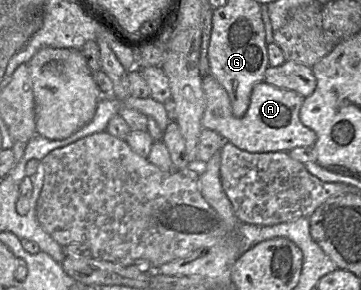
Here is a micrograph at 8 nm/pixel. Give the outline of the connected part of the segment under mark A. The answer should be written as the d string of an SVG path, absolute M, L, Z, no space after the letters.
M212 74L205 76L202 83L206 100L203 128L216 131L236 147L251 153L261 153L289 152L296 147L315 145L316 133L305 126L299 117L305 97L295 91L259 82L252 89L248 110L238 118L233 115L227 91Z

